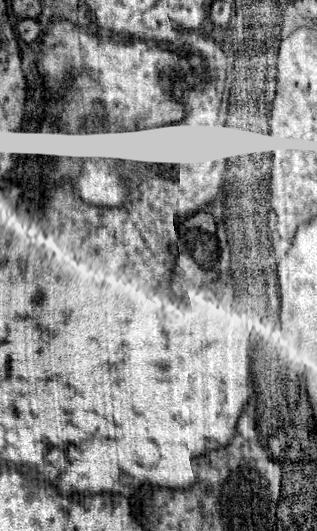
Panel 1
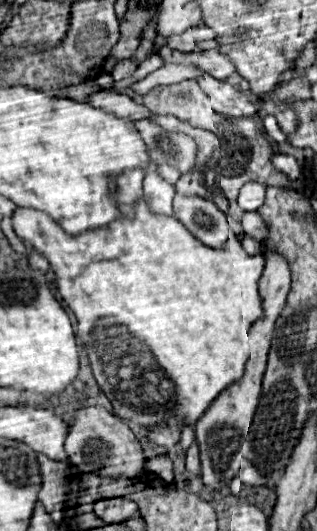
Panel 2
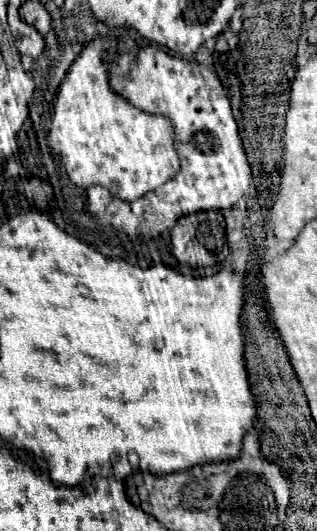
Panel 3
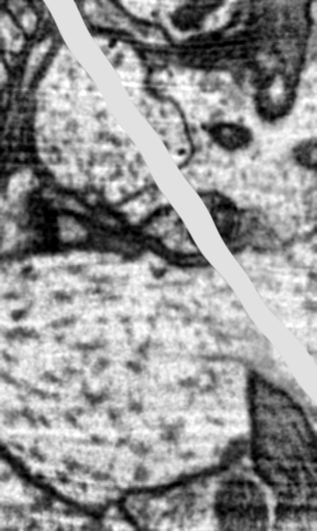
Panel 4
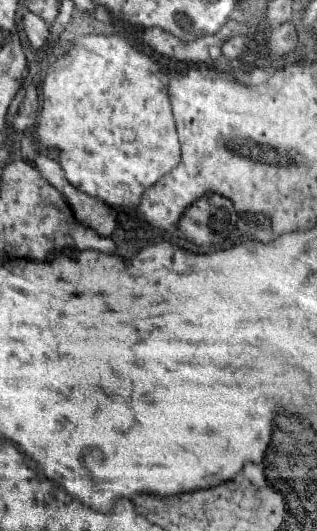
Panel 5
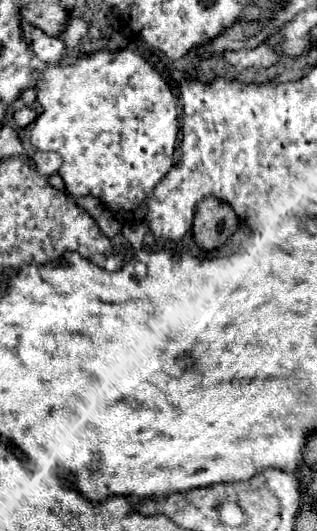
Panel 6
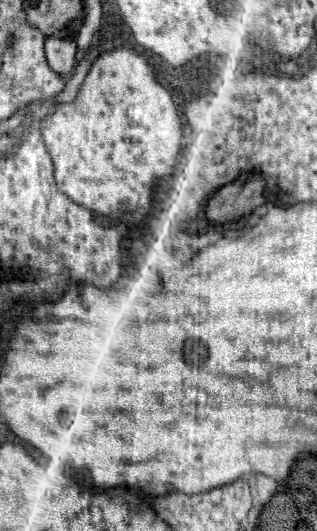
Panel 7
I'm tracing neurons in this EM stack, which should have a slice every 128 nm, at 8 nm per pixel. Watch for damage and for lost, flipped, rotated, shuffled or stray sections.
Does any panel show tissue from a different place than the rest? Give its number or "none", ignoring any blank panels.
2

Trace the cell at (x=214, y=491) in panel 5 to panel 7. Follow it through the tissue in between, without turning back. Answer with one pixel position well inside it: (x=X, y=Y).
(x=209, y=524)

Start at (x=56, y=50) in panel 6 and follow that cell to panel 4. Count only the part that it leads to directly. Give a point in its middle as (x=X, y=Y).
(x=12, y=39)

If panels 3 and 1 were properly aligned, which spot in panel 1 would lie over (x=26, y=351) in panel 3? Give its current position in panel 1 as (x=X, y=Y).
(x=34, y=395)

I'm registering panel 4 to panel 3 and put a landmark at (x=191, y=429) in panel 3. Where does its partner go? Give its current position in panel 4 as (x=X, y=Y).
(x=184, y=428)

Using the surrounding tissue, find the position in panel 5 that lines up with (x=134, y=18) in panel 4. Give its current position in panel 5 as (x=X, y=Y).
(x=128, y=20)

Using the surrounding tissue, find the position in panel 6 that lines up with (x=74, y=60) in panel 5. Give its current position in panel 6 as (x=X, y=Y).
(x=73, y=69)

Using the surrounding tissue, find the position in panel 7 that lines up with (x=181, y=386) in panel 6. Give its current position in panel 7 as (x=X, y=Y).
(x=185, y=377)

